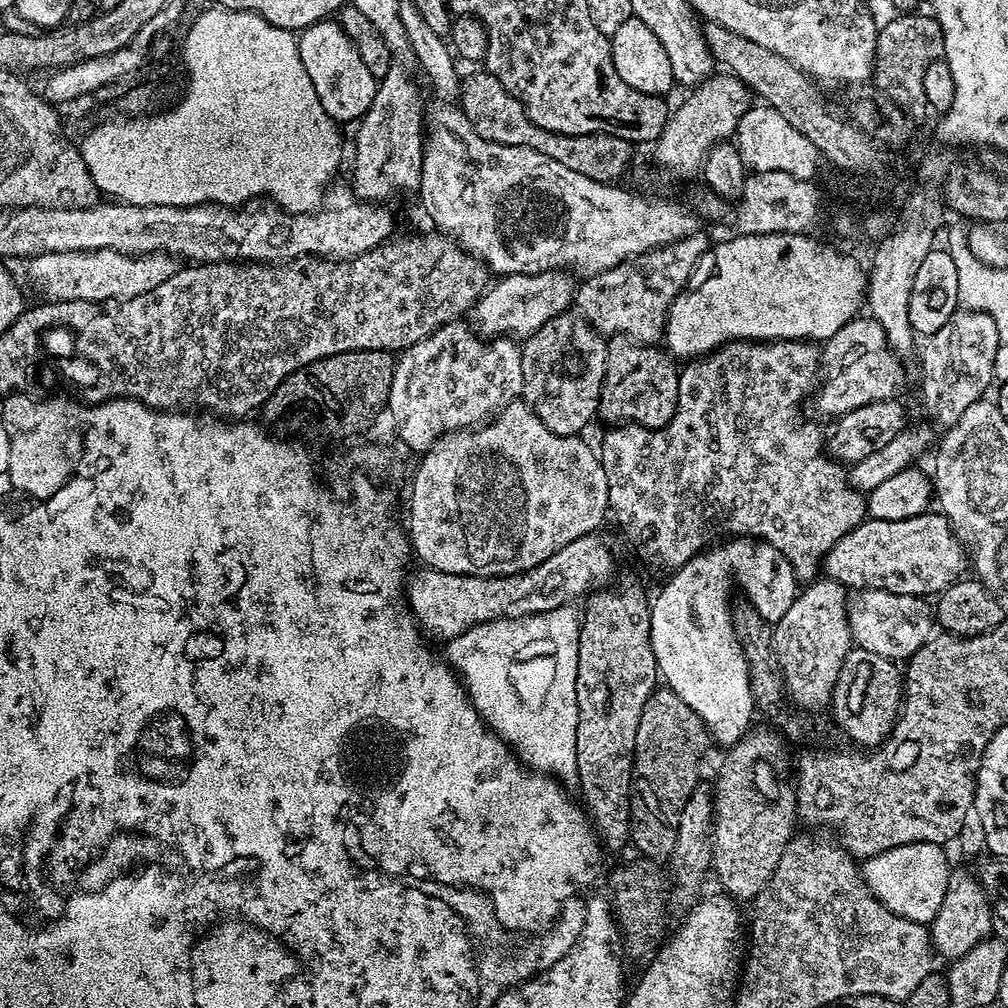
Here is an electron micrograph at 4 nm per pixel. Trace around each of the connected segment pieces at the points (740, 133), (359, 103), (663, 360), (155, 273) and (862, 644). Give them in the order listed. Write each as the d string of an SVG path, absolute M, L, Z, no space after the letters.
M767 106L749 107L736 127L734 143L740 149L741 158L752 172L781 172L799 180L812 180L816 172L818 153L814 142L806 134L798 134L778 110Z
M301 31L298 36L302 66L306 66L306 74L310 74L310 82L314 82L314 90L318 90L318 102L322 102L322 110L330 114L337 122L344 120L359 121L366 114L370 102L374 102L374 94L378 81L366 70L366 62L355 50L348 52L320 52L316 44L312 44L313 33Z
M616 334L607 341L608 357L606 358L606 374L600 387L599 415L604 416L605 425L619 426L625 424L637 424L643 428L664 428L674 418L678 406L678 382L680 373L678 364L667 351L659 347L649 346L639 342L633 342L623 334Z
M98 250L97 252L43 252L27 261L28 276L44 287L45 301L98 302L104 300L129 300L162 286L166 278L178 271L178 264L169 253L148 252L144 256L127 256L125 252Z
M873 588L857 596L860 597L848 604L848 625L855 647L870 650L870 654L882 654L887 660L904 662L933 635L934 616L921 597L890 594Z

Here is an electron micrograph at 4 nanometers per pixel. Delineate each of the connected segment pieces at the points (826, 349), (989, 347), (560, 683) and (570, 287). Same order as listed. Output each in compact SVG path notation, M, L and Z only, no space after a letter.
M855 318L838 330L829 340L823 341L818 354L818 387L815 389L816 408L824 416L839 418L858 406L882 402L897 395L904 372L900 369L897 353L888 346L888 339L871 318Z
M960 310L923 343L920 382L924 408L941 429L947 430L957 424L968 406L983 399L988 386L993 384L998 328L984 312Z
M565 606L555 608L549 612L540 612L537 616L517 616L515 618L505 618L503 620L491 620L485 624L475 624L470 630L466 630L461 636L455 636L453 640L447 641L448 656L446 660L454 669L457 676L460 677L464 691L472 699L472 705L480 711L480 717L485 724L508 745L509 749L529 769L535 770L541 774L551 774L561 781L572 780L576 775L575 762L575 738L577 737L578 727L578 695L575 689L575 683L578 682L578 638L580 637L580 621L575 607Z
M564 270L540 272L537 276L499 277L474 305L475 327L480 327L488 338L530 337L553 317L569 311L577 287L577 281Z

